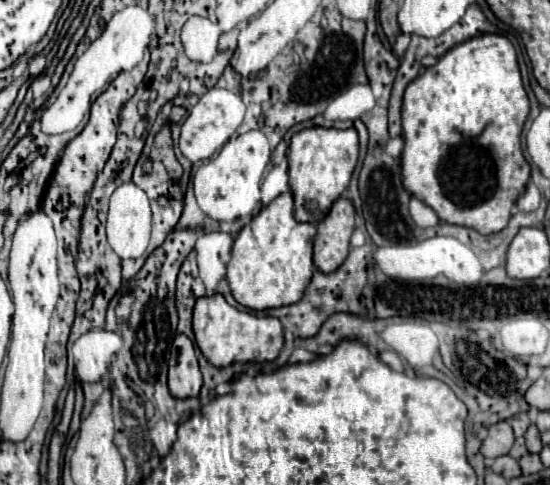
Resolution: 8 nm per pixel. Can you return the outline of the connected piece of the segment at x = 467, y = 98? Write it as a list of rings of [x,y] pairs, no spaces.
[[[478,35],[456,45],[406,87],[402,103],[402,183],[416,199],[432,207],[444,223],[462,225],[482,235],[502,231],[512,215],[512,205],[530,179],[530,165],[520,147],[528,113],[530,103],[522,87],[516,51],[506,37]]]

